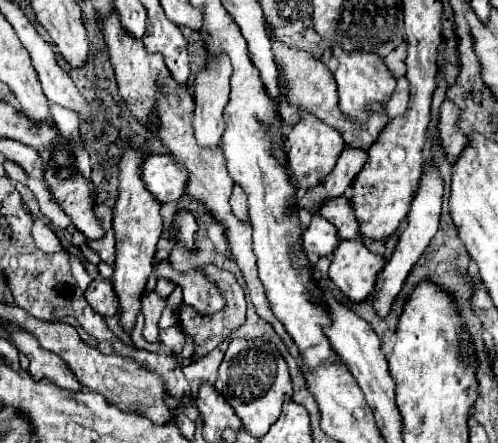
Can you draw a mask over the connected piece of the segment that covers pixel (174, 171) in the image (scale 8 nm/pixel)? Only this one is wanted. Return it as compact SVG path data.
M169 154L148 156L141 166L141 176L145 187L161 204L177 202L187 192L189 172Z

